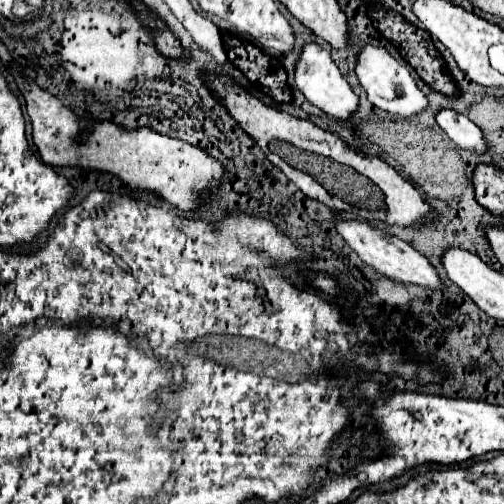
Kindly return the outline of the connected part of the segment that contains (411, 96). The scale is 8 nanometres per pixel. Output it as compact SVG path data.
M365 47L365 51L359 55L359 61L357 61L357 67L355 67L355 73L359 77L359 83L361 87L367 91L367 97L369 101L391 113L393 117L413 117L417 113L423 113L427 109L427 97L421 93L421 89L415 85L415 79L409 75L409 71L399 63L395 61L389 51L385 47Z

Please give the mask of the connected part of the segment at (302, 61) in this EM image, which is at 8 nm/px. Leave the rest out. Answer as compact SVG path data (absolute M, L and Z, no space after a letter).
M309 43L303 47L303 53L295 67L295 85L317 109L321 109L323 113L327 113L329 117L333 117L337 121L351 121L359 109L359 95L341 75L339 67L331 61L329 53L315 43Z

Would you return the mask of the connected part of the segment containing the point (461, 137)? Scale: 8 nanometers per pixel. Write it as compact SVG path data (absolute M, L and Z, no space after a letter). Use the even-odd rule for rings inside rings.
M445 109L437 115L437 123L449 135L449 139L457 143L461 149L473 151L477 155L483 155L489 151L483 131L473 121L469 121L465 115Z

